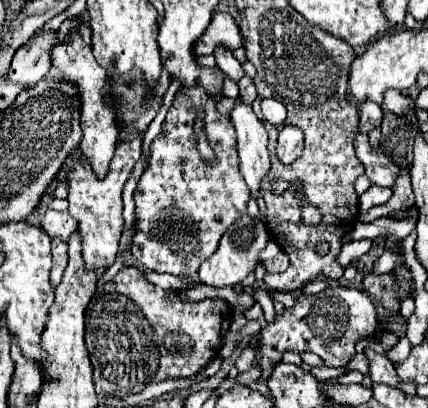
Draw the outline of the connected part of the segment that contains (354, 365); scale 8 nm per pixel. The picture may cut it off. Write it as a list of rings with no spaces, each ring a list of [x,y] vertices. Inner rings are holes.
[[[357,353],[356,356],[352,359],[347,365],[347,372],[358,371],[363,375],[369,373],[368,368],[368,359],[364,353]]]

